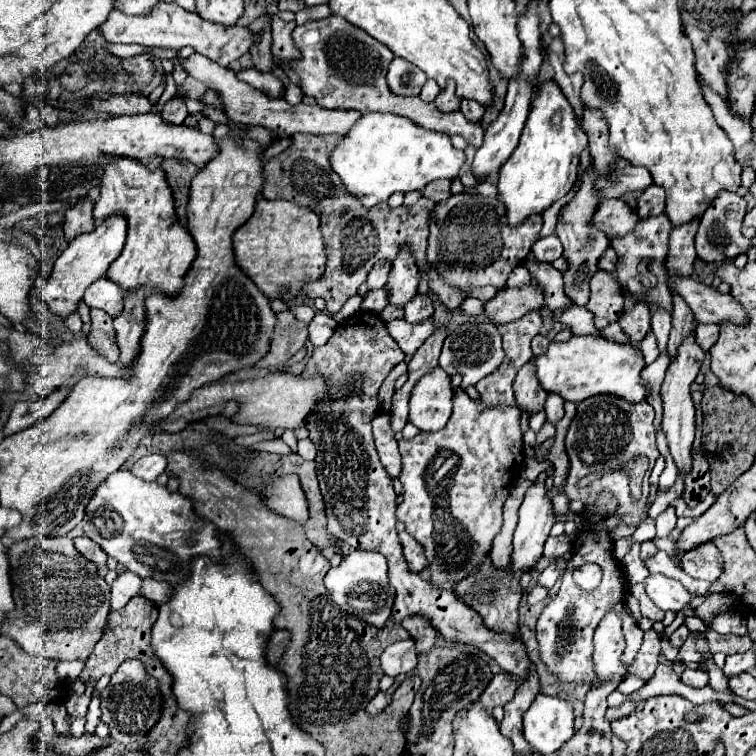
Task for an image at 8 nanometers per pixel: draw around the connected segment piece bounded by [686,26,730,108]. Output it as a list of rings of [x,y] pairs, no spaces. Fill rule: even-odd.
[[[686,26],[686,34],[694,46],[696,52],[696,70],[698,74],[704,78],[704,82],[724,100],[724,104],[730,108],[730,100],[728,100],[728,48],[704,34],[700,28],[696,26]]]

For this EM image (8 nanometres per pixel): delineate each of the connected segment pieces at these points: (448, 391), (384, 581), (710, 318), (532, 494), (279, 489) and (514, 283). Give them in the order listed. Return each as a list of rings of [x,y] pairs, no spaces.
[[[438,366],[420,378],[410,398],[410,422],[424,432],[442,430],[452,412],[452,386],[450,376]]]
[[[352,550],[346,554],[340,562],[340,566],[330,568],[326,578],[324,578],[326,590],[330,592],[332,600],[348,614],[360,618],[362,622],[384,628],[386,622],[392,616],[392,606],[396,598],[396,590],[390,586],[388,580],[388,564],[382,554],[376,552],[362,552],[362,550]]]
[[[668,274],[668,286],[676,294],[680,294],[686,304],[692,308],[696,322],[704,324],[720,324],[722,320],[730,320],[736,324],[746,322],[744,308],[730,298],[730,294],[720,294],[718,290],[696,282],[692,276],[670,276]]]
[[[536,482],[528,490],[520,506],[518,528],[514,532],[510,574],[520,574],[524,570],[530,572],[536,566],[536,562],[542,556],[544,542],[550,536],[552,526],[554,526],[552,504],[546,498],[544,482]]]
[[[290,474],[284,478],[278,478],[278,482],[270,482],[266,488],[266,504],[274,508],[274,512],[284,514],[286,518],[294,520],[296,524],[304,524],[308,518],[308,504],[300,486],[298,476]]]
[[[525,263],[518,264],[514,270],[510,273],[507,286],[517,287],[522,284],[529,284],[531,282],[531,275],[525,266]]]

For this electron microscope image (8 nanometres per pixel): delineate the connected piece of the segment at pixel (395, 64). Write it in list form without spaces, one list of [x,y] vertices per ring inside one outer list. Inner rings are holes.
[[[398,56],[390,62],[386,82],[392,92],[402,96],[418,96],[426,80],[426,74],[416,64]]]

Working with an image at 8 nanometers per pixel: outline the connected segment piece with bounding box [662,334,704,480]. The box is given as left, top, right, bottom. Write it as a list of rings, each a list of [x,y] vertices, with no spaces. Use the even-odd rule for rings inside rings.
[[[692,334],[692,338],[686,338],[684,344],[680,346],[676,362],[670,364],[666,378],[664,378],[664,384],[662,384],[662,402],[664,402],[662,428],[664,428],[664,434],[668,438],[670,454],[672,454],[676,468],[684,480],[692,470],[692,450],[694,450],[692,448],[692,442],[694,442],[694,404],[690,398],[690,384],[694,382],[702,360],[704,360],[704,350],[700,350],[700,346],[696,346],[694,334]]]

